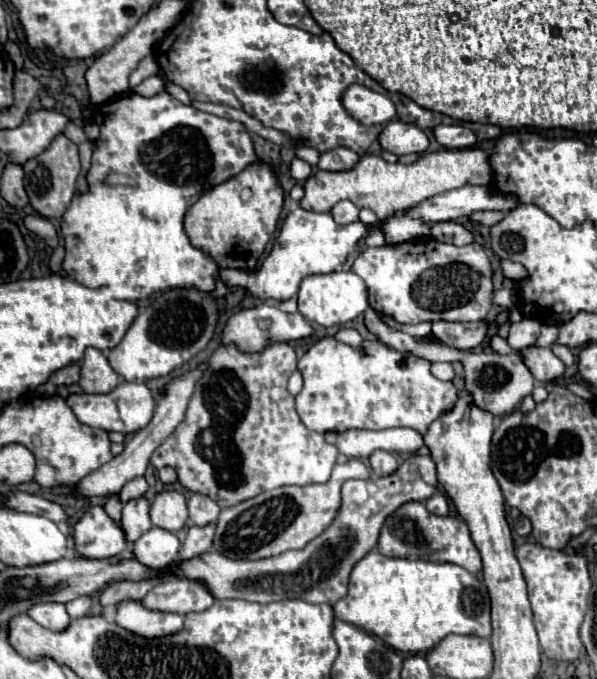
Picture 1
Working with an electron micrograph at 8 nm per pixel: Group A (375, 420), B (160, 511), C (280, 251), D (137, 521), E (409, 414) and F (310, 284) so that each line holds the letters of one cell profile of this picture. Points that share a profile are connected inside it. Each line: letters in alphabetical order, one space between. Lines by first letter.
A E
B
C
D
F

